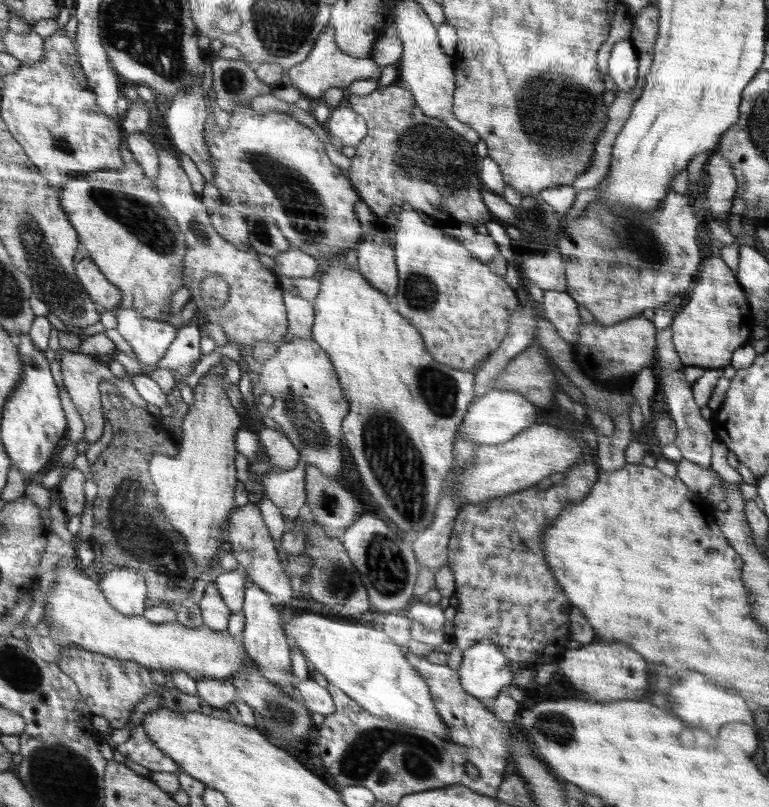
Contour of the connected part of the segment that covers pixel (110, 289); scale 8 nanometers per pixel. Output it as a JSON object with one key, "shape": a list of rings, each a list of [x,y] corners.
{"shape":[[[90,257],[78,262],[77,273],[78,278],[81,278],[82,286],[86,287],[94,302],[98,302],[107,310],[116,308],[122,302],[123,293],[120,287],[114,286]]]}

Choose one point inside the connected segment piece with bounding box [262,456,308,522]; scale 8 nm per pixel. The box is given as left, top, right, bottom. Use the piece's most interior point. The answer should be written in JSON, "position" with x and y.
{"position":[287,491]}

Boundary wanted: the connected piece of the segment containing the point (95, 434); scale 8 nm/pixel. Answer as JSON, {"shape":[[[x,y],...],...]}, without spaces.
{"shape":[[[60,350],[57,351],[61,364],[61,373],[63,378],[63,386],[70,394],[72,402],[75,404],[80,416],[84,422],[84,438],[83,440],[90,446],[93,442],[100,441],[105,432],[102,432],[102,408],[100,408],[100,392],[98,392],[98,384],[114,378],[112,372],[105,365],[101,365],[98,359],[84,353]]]}

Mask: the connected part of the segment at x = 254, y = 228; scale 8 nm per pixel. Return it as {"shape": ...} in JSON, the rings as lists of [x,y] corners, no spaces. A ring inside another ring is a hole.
{"shape":[[[250,213],[246,216],[250,247],[270,258],[291,250],[289,240],[280,232],[270,215]]]}

